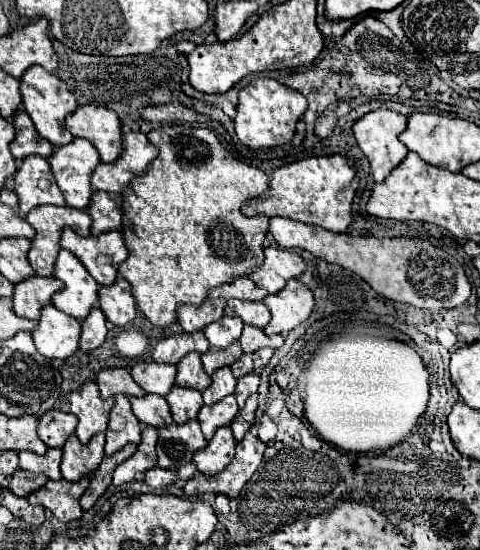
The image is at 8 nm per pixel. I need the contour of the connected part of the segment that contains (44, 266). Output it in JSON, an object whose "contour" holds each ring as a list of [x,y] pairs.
{"contour":[[[38,206],[26,216],[28,224],[36,230],[36,238],[30,248],[30,264],[38,276],[54,276],[54,262],[58,258],[60,234],[64,228],[72,228],[82,236],[90,236],[92,218],[84,210],[70,210],[68,206]]]}

